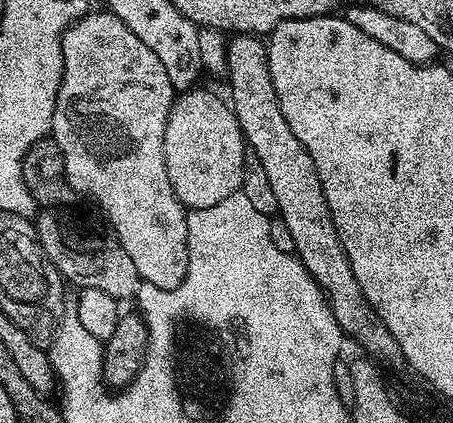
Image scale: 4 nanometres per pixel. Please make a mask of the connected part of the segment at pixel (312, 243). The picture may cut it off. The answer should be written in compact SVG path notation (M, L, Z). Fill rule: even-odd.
M233 34L226 46L226 82L228 91L232 94L230 106L244 134L245 144L250 148L251 154L258 157L267 179L270 180L274 198L278 201L278 217L284 222L286 229L290 229L290 237L294 237L296 258L302 261L302 265L306 265L306 269L322 289L334 313L334 321L338 321L351 342L353 339L364 350L361 352L365 356L376 357L379 351L395 352L394 337L388 332L370 301L366 301L358 281L354 281L354 269L350 269L350 261L342 249L340 238L334 229L332 214L326 205L322 181L318 181L318 169L314 169L310 153L302 145L302 141L294 137L294 129L290 129L286 117L282 117L282 105L278 105L278 93L274 93L274 81L270 77L265 40L254 35Z

